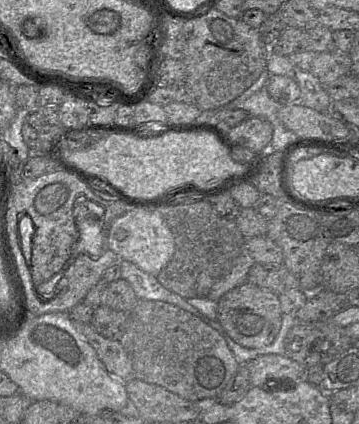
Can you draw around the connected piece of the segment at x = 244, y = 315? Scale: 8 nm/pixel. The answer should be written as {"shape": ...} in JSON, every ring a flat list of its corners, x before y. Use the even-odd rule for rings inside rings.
{"shape":[[244,282,218,300,217,321,229,337,244,348,270,345,277,337,283,320,279,294,251,282]]}

